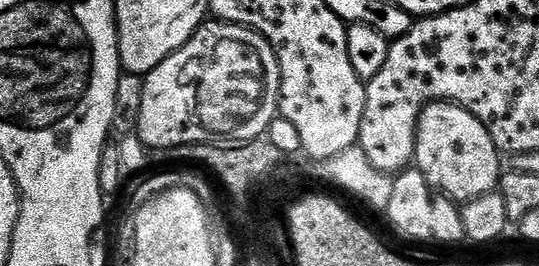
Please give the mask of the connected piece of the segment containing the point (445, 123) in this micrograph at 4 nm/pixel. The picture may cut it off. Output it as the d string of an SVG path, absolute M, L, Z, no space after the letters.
M431 101L422 111L416 124L414 165L437 193L457 203L463 203L470 199L478 199L478 195L493 192L500 183L500 160L502 154L496 148L494 139L490 139L490 131L486 131L486 127L470 111L466 111L460 105L453 105L450 101Z

